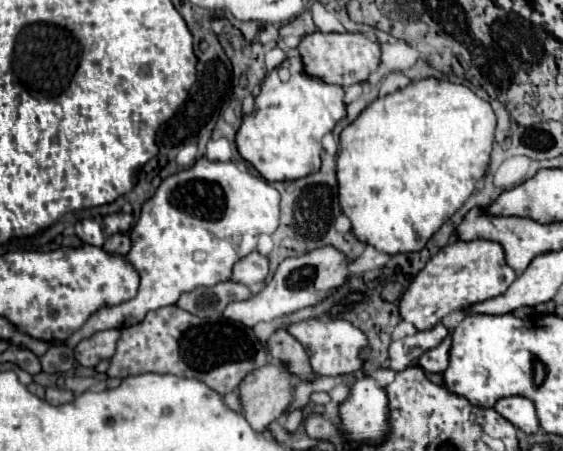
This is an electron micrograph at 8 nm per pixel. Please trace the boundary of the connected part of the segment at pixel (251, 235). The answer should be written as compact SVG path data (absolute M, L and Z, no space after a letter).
M205 156L199 158L195 166L181 170L161 182L157 192L143 204L139 222L129 232L131 250L125 256L125 260L139 274L137 296L117 306L99 308L83 324L83 328L79 328L79 332L73 332L65 340L65 344L69 348L75 348L83 338L89 338L99 330L135 326L145 318L147 312L175 304L183 292L191 292L197 286L215 286L219 282L229 280L233 264L257 248L259 236L273 234L277 226L279 226L279 192L269 182L253 176L249 170L239 170L235 162L213 162L207 160Z

